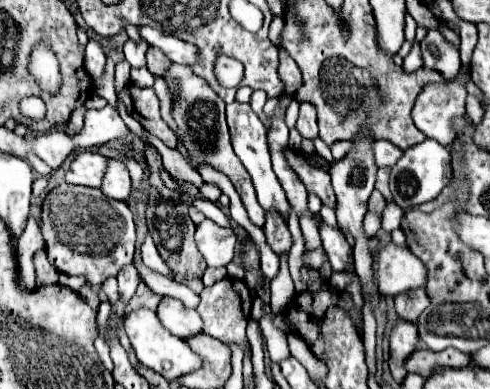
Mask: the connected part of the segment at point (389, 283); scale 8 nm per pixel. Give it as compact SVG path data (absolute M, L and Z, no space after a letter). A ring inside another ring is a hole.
M388 243L376 253L374 263L378 291L382 295L400 295L418 287L426 287L426 265L410 253L408 247Z

